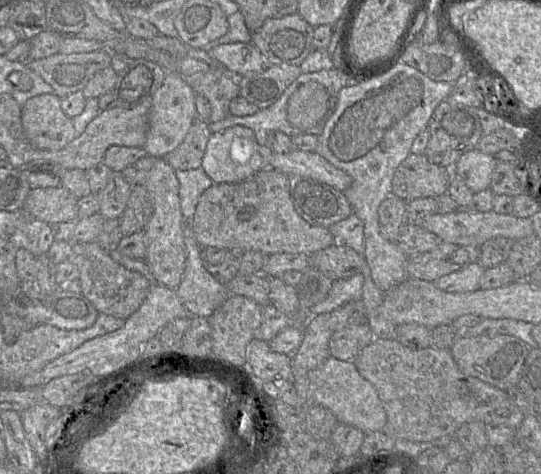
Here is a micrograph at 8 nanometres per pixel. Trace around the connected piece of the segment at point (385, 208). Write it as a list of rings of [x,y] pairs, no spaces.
[[[391,193],[378,207],[381,234],[393,242],[395,242],[401,227],[408,222],[406,203],[406,201]]]

